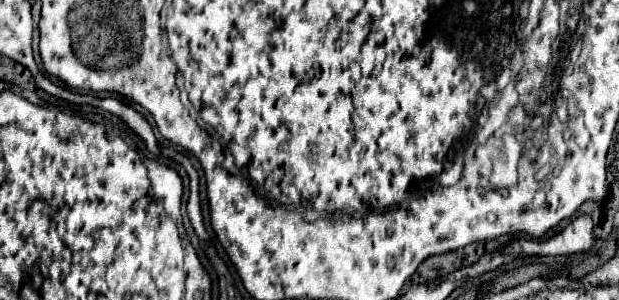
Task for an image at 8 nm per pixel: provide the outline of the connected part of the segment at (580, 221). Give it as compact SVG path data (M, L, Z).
M590 215L576 217L566 229L562 229L558 235L542 243L544 255L572 255L572 253L584 253L594 243L592 237L592 219Z

